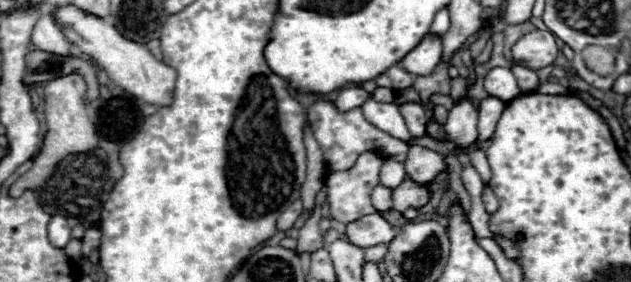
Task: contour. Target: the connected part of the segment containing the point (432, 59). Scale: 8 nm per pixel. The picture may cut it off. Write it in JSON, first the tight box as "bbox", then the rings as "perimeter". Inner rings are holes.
{"bbox":[400,34,442,76],"perimeter":[[[428,34],[408,56],[400,60],[400,66],[414,76],[428,76],[442,58],[442,40]]]}

